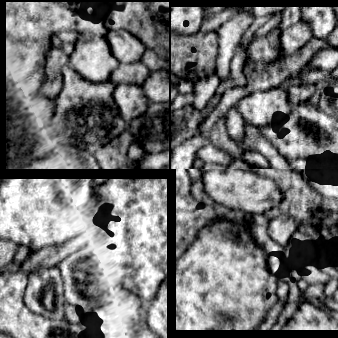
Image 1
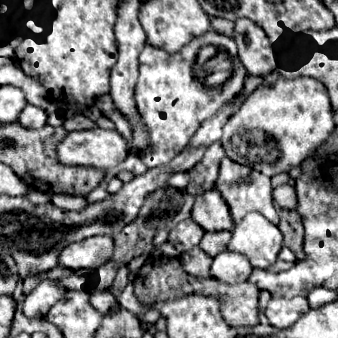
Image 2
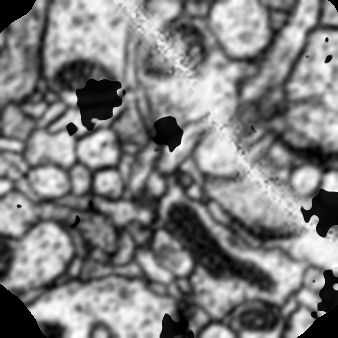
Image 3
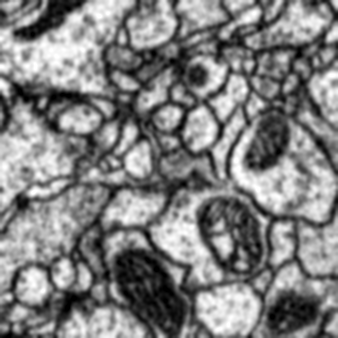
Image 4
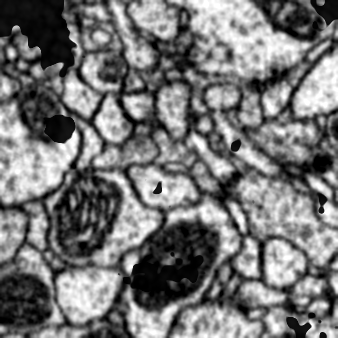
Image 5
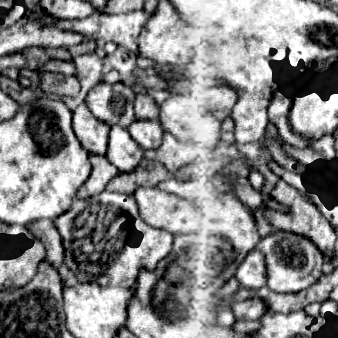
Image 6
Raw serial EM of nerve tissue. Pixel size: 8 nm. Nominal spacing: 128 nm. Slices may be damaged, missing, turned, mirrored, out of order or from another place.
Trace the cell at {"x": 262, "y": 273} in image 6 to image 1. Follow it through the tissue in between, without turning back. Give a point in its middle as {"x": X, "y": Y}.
{"x": 282, "y": 228}

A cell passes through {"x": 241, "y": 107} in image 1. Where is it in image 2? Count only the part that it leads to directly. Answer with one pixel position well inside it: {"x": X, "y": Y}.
{"x": 91, "y": 252}

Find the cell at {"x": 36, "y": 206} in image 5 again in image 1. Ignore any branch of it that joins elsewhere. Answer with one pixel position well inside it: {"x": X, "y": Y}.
{"x": 44, "y": 296}

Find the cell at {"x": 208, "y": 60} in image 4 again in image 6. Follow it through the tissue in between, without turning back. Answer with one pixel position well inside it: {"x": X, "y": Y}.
{"x": 113, "y": 104}

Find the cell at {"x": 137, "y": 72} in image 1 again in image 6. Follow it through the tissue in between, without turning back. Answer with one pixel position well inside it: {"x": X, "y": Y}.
{"x": 147, "y": 109}

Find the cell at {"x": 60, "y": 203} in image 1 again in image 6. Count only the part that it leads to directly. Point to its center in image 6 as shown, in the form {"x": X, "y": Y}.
{"x": 31, "y": 168}

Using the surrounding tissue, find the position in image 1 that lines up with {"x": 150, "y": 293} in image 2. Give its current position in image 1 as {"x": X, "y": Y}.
{"x": 201, "y": 47}

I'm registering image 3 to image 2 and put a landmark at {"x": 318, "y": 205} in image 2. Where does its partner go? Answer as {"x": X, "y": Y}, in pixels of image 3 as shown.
{"x": 16, "y": 88}

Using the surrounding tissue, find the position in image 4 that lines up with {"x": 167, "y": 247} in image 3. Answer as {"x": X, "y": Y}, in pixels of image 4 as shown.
{"x": 76, "y": 120}

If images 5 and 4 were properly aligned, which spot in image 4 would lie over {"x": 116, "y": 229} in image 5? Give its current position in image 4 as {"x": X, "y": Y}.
{"x": 203, "y": 242}

